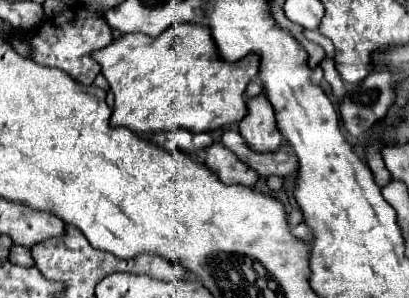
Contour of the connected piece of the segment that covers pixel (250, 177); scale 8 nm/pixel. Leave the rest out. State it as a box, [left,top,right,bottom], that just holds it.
[206,142,258,186]

